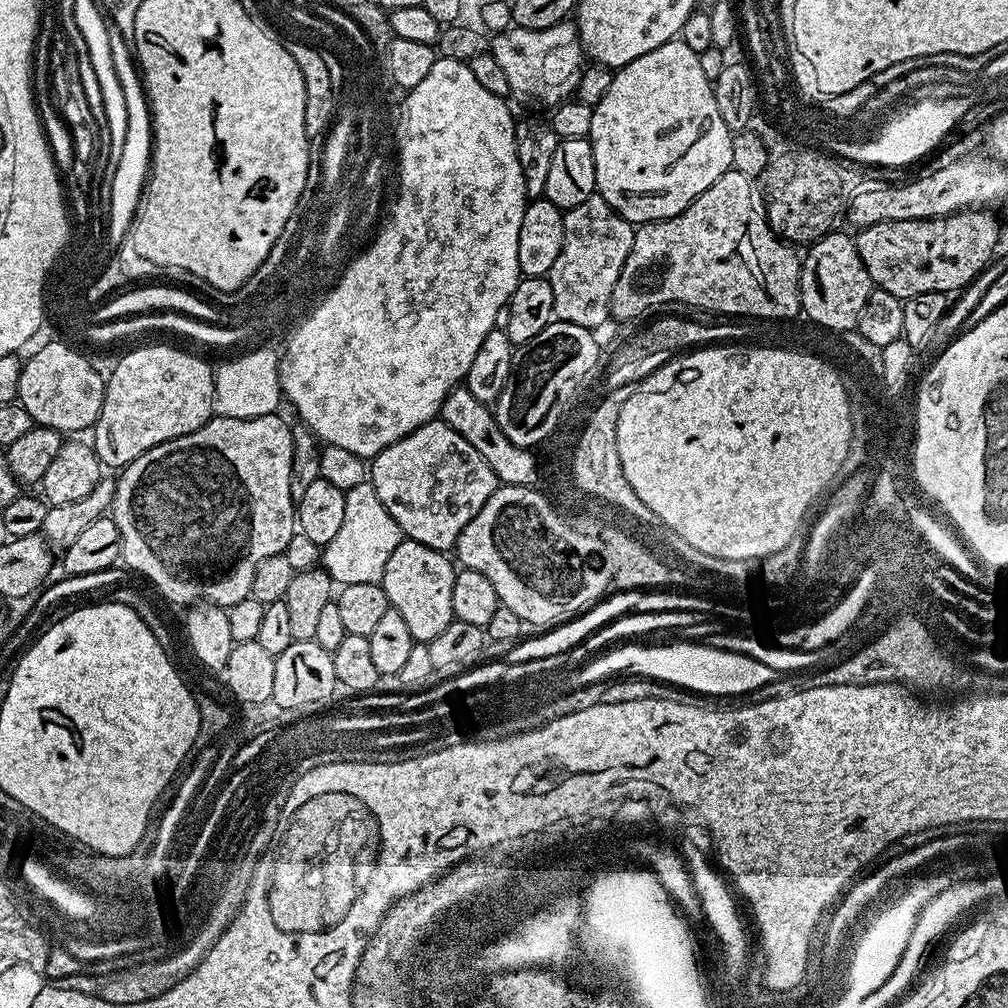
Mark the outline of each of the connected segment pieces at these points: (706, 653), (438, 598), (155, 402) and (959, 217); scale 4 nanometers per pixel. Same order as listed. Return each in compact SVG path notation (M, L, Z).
M679 640L674 644L648 644L644 652L640 652L640 642L628 642L612 649L584 665L580 669L571 669L569 681L571 687L601 683L619 674L632 673L639 677L659 680L660 683L673 687L686 688L694 692L710 696L726 696L728 694L747 695L760 686L775 683L778 672L762 662L740 652L732 652L724 648L714 648L702 642Z
M404 538L386 562L382 581L386 598L389 605L398 610L398 614L402 614L413 641L427 642L438 638L438 634L442 634L442 630L446 630L446 626L450 626L450 622L454 619L452 599L457 569L452 568L453 561L448 559L445 553L430 546L422 546L422 542Z
M148 344L145 348L136 348L133 352L128 352L116 365L112 368L112 373L107 373L106 383L104 385L104 401L102 402L102 410L98 414L94 425L94 433L96 432L96 440L94 439L94 447L101 465L105 469L116 468L115 470L123 470L130 462L134 462L134 458L138 458L142 454L146 454L146 450L150 450L154 446L158 446L167 440L174 438L182 438L186 434L190 434L194 430L198 430L207 420L211 420L214 415L214 405L216 402L216 378L214 375L213 365L208 365L200 356L195 356L192 352L183 352L180 348L171 348L168 344Z
M969 210L967 212L955 212L949 216L939 216L933 220L911 220L910 222L878 222L878 226L866 226L855 233L856 249L870 274L873 285L890 294L897 296L899 300L906 301L918 294L930 294L931 292L946 292L949 294L959 293L972 283L975 276L979 276L997 255L996 243L1000 240L1000 224L992 217L993 213L988 210Z

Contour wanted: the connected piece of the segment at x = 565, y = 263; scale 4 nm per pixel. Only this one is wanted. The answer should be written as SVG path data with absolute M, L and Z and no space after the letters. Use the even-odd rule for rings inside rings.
M599 194L564 212L562 254L546 277L550 290L554 290L555 319L589 330L597 330L610 320L614 282L622 274L635 233L634 225L621 218Z

